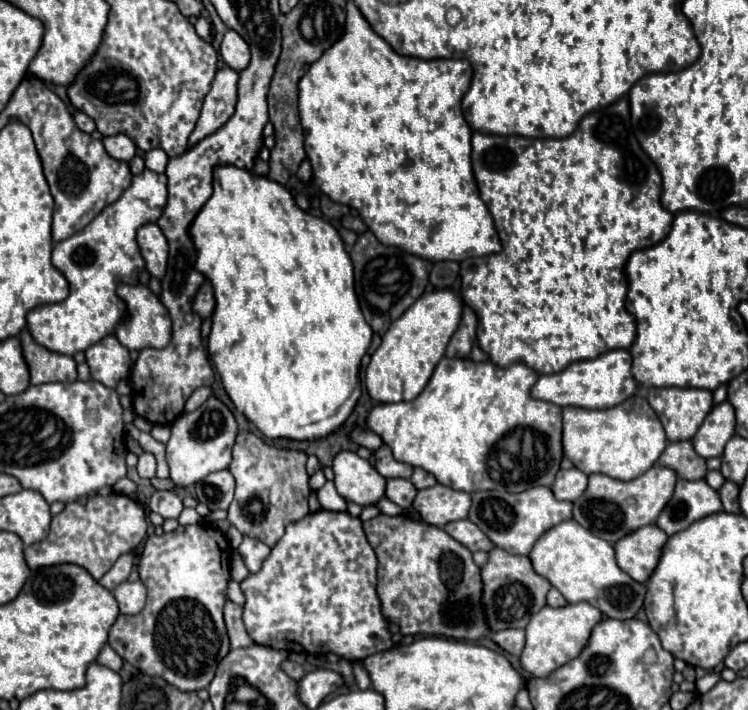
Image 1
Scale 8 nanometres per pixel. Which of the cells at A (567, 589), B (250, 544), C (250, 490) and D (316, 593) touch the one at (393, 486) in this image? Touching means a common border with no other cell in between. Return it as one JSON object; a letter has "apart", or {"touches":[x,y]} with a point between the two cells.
{"A":"apart","B":"apart","C":"apart","D":"apart"}

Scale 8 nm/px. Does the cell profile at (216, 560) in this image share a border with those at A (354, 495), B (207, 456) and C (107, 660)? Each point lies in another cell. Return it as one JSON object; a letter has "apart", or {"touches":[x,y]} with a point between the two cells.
{"A":"apart","B":"apart","C":{"touches":[115,651]}}

